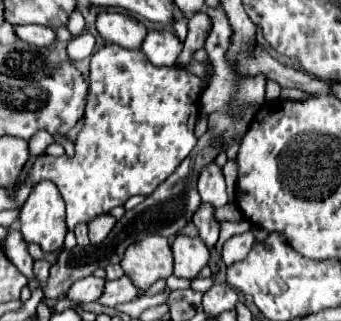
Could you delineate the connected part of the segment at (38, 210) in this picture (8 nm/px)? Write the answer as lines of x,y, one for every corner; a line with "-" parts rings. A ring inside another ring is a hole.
48,180
34,184
26,204
20,208
20,232
26,242
36,242
44,252
64,246
66,204
58,188

